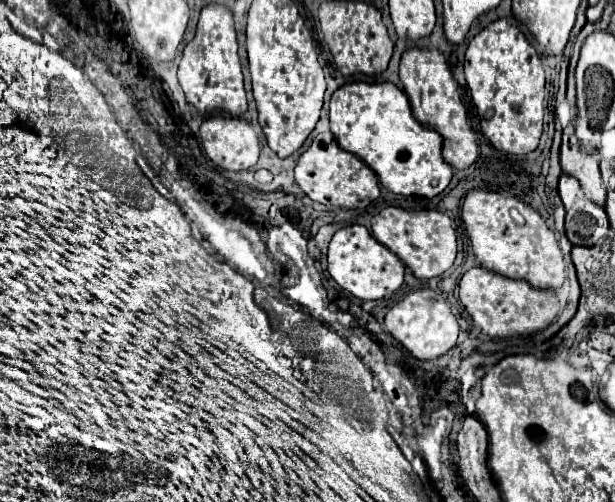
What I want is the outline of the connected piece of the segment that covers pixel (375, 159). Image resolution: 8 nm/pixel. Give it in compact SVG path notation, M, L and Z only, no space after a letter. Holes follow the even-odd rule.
M394 83L340 87L330 99L330 129L338 145L360 157L392 193L432 199L450 185L454 169L442 159L442 135L414 119L406 93ZM434 179L438 187L432 187Z

